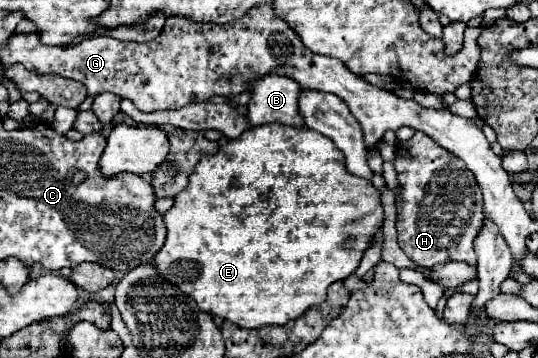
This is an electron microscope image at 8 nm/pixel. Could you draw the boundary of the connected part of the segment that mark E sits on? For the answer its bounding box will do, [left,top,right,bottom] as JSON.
[153,124,385,328]

